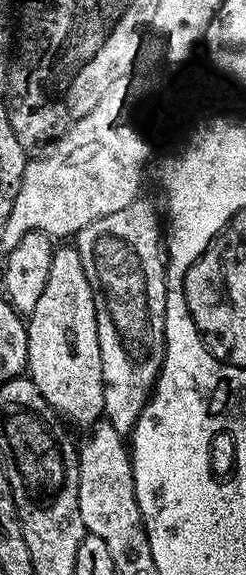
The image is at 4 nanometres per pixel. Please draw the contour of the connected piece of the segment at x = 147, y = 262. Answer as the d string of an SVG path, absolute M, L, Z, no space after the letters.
M144 199L130 202L115 214L99 216L74 236L74 247L82 258L96 303L104 379L103 415L121 434L131 433L136 425L164 361L166 252L162 247L162 224L156 221L151 202Z

